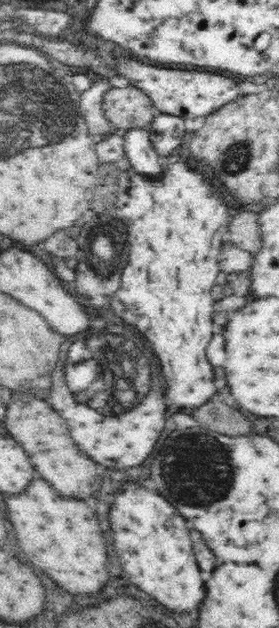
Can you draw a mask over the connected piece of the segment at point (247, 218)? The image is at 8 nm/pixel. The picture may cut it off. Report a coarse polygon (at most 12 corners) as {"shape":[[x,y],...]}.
{"shape":[[238,212],[228,226],[228,240],[251,254],[262,246],[258,217]]}

